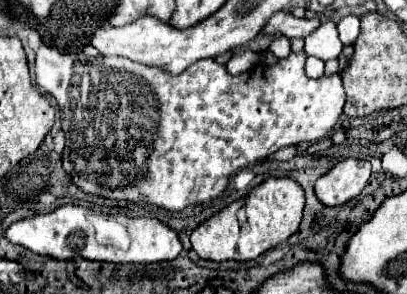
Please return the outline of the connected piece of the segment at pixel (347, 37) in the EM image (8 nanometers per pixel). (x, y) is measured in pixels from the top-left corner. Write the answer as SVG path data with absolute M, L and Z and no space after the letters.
M344 16L337 24L340 38L344 42L354 42L358 36L358 26L360 26L360 18L358 16Z

